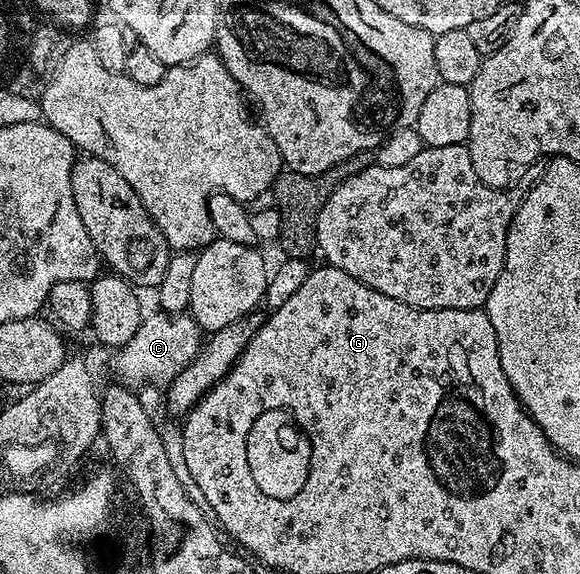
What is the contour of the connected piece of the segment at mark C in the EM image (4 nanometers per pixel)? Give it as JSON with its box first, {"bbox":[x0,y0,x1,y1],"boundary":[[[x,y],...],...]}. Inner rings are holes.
{"bbox":[113,311,204,387],"boundary":[[[154,311],[151,317],[150,314],[143,316],[136,335],[132,335],[130,342],[113,354],[114,373],[118,376],[115,378],[127,387],[138,387],[136,385],[142,385],[145,381],[151,381],[154,385],[162,385],[161,387],[169,386],[170,381],[176,379],[176,375],[180,375],[180,371],[188,367],[188,363],[192,363],[192,359],[202,349],[203,344],[204,331],[194,322],[193,317]]]}

